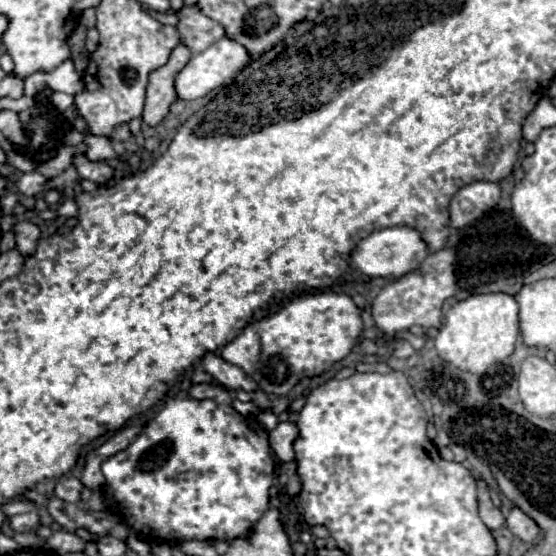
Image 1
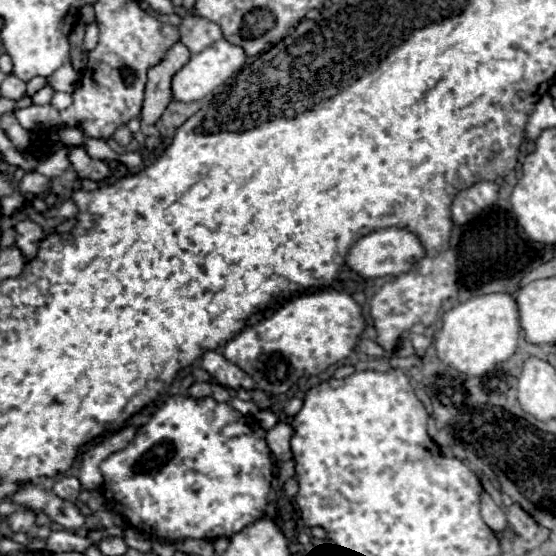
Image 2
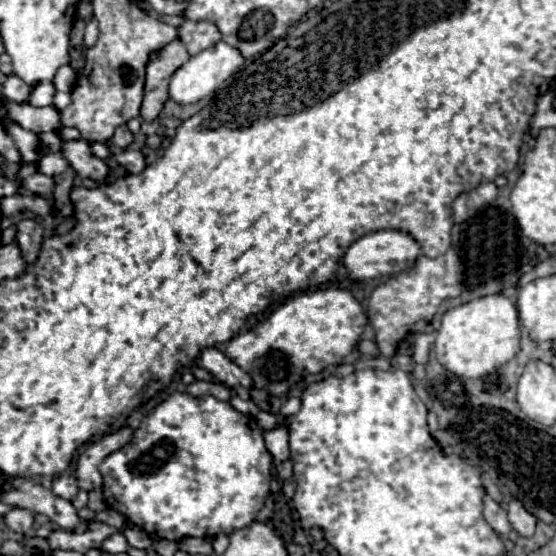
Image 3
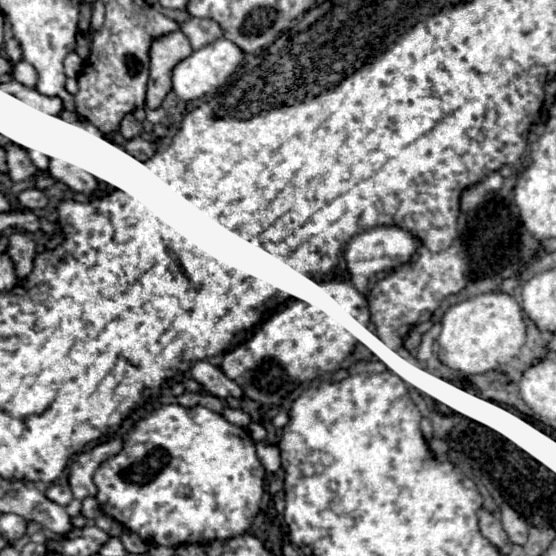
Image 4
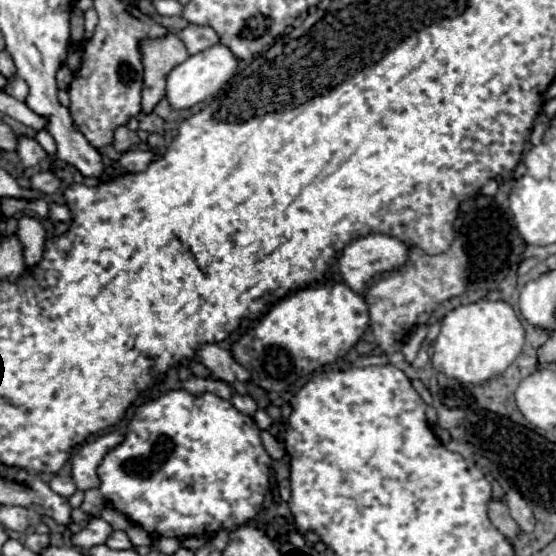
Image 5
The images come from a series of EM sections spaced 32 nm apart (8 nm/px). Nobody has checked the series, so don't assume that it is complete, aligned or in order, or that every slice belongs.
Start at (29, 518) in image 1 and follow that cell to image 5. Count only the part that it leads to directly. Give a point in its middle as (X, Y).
(16, 518)

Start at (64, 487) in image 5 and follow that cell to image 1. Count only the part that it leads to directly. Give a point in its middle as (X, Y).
(69, 489)

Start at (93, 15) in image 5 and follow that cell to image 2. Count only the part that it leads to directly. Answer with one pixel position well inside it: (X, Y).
(92, 35)

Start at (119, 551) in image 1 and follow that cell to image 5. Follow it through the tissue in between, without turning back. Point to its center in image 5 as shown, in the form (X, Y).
(119, 541)

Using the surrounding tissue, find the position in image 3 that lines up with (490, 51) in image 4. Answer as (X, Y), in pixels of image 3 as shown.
(483, 63)

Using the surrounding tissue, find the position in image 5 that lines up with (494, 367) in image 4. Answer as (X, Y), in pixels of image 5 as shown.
(490, 373)

